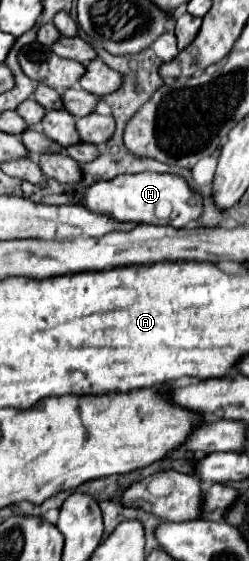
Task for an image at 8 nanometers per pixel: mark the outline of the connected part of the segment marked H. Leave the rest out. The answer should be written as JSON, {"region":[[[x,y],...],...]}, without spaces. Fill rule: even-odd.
{"region":[[[121,174],[109,182],[97,182],[91,188],[71,192],[75,198],[85,198],[85,206],[93,212],[103,212],[119,222],[143,222],[159,226],[183,228],[203,214],[203,196],[189,188],[187,180],[179,174]]]}

